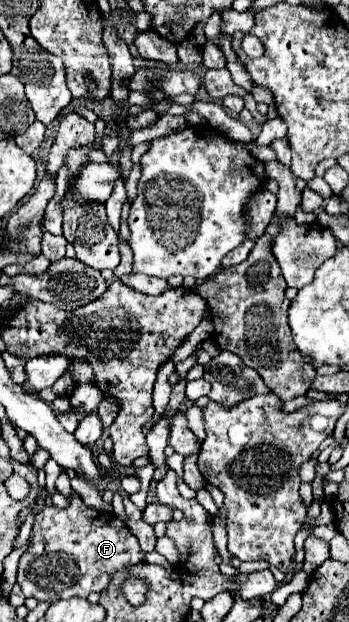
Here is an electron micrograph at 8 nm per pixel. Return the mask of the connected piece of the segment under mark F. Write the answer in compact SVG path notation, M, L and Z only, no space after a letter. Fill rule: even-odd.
M72 495L66 509L46 505L34 517L32 545L20 557L16 579L26 597L52 603L56 599L88 597L94 591L102 593L116 571L132 569L142 561L144 551L124 521L114 513L90 509L78 495Z

